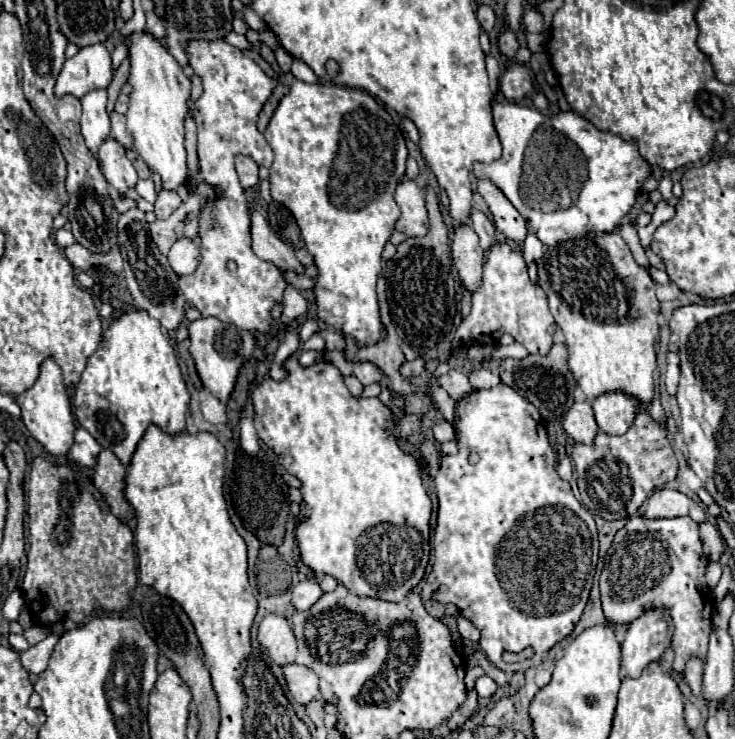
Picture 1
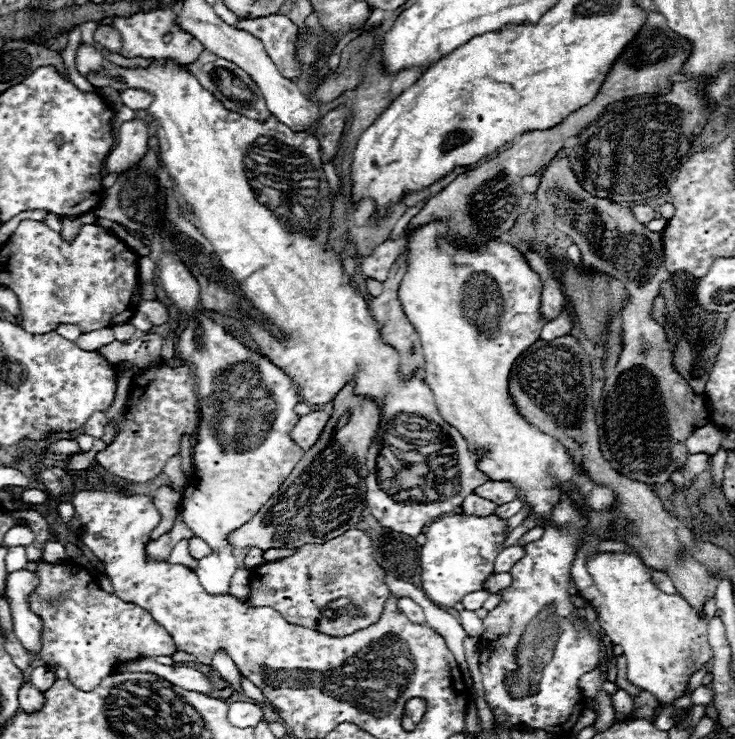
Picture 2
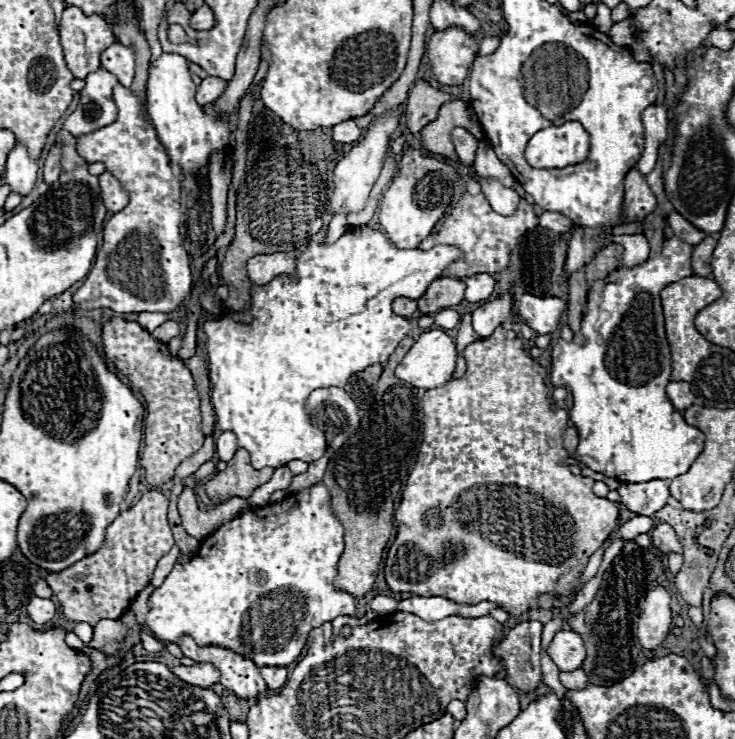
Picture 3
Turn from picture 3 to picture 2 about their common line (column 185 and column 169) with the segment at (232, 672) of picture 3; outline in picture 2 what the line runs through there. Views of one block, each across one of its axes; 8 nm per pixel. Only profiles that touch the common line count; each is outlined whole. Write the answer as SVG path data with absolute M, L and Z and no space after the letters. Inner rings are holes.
M38 562L36 572L38 586L28 602L42 620L42 650L38 658L50 666L64 666L76 688L90 692L122 662L144 656L170 656L176 650L168 632L146 610L106 594L82 566Z

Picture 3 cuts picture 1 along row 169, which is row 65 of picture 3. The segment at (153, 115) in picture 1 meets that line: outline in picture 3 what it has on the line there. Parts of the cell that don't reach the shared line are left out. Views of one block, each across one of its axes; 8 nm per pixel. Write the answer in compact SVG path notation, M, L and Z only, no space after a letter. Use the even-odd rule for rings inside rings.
M162 52L158 60L150 62L148 82L146 82L146 106L148 116L158 132L160 142L172 160L176 172L198 174L210 160L214 150L222 150L230 142L230 126L226 120L206 114L194 100L196 84L188 72L188 60L178 54Z

